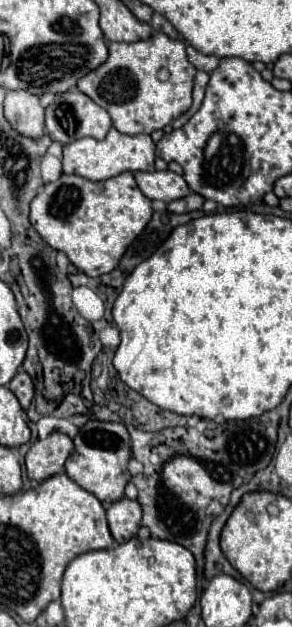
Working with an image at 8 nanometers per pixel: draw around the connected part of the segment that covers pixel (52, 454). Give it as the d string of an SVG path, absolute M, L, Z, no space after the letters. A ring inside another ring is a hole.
M53 432L45 440L37 440L27 456L27 476L35 482L43 482L49 476L55 476L63 472L63 464L73 452L73 440L67 434Z

